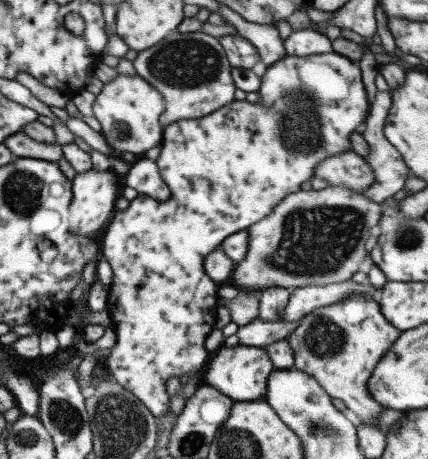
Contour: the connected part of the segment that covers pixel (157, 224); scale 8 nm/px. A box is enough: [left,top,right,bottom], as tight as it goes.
[101,51,370,420]

